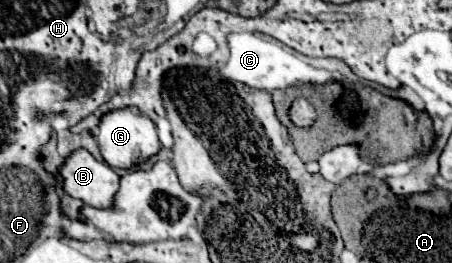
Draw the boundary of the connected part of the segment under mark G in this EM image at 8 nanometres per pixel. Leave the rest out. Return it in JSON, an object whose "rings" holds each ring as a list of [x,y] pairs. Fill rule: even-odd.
{"rings":[[[125,106],[125,108],[115,108],[105,112],[99,120],[97,138],[99,138],[101,156],[109,166],[115,166],[115,168],[133,168],[139,160],[145,160],[157,154],[161,146],[153,120],[143,116],[137,106]]]}

